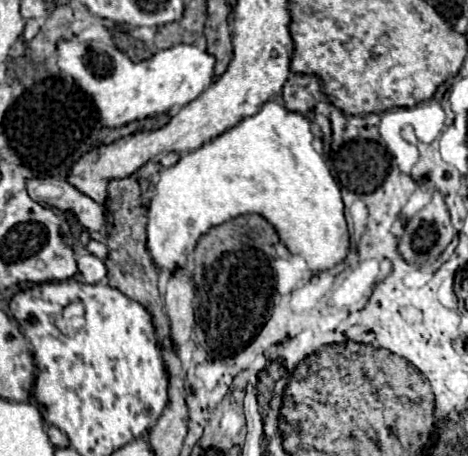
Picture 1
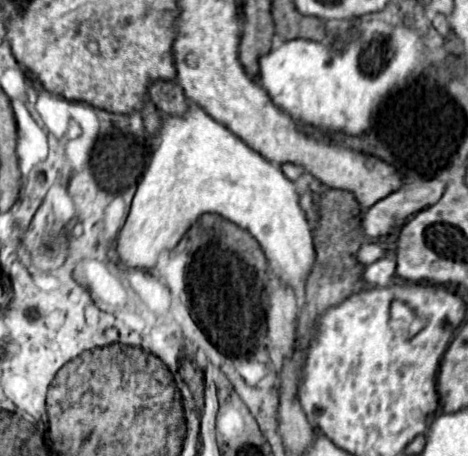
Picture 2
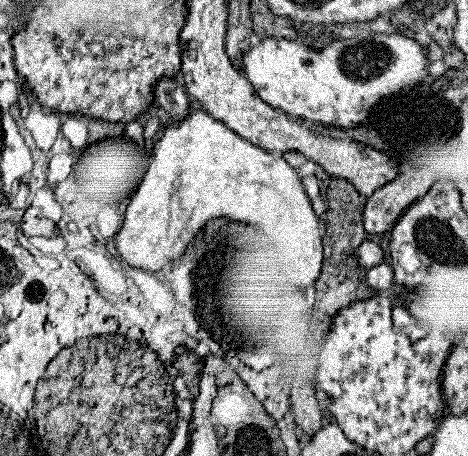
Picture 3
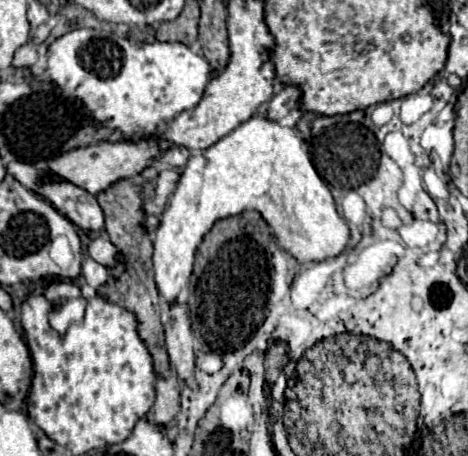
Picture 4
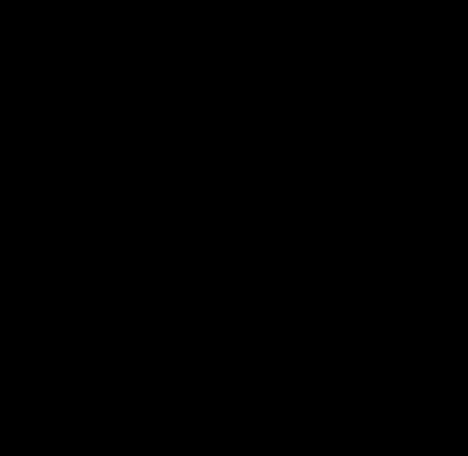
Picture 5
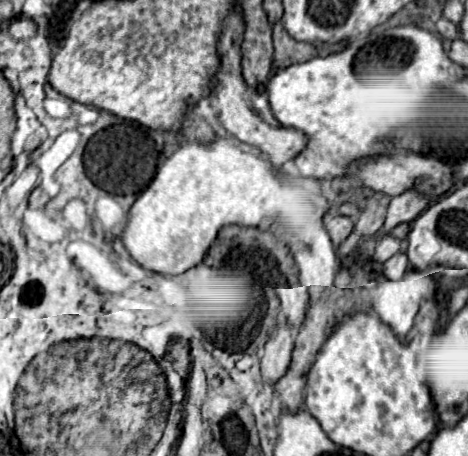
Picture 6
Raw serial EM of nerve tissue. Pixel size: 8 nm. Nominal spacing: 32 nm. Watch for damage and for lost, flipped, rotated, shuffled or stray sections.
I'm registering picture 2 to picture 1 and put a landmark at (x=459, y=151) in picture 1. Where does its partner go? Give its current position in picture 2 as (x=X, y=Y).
(x=29, y=149)

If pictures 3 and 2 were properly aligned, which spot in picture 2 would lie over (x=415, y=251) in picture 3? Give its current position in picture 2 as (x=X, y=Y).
(x=423, y=248)

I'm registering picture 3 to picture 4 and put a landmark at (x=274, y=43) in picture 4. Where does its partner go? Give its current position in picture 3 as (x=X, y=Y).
(x=184, y=34)

